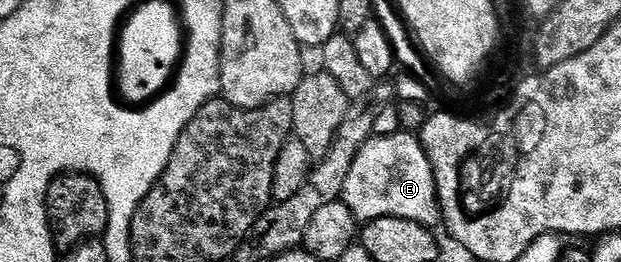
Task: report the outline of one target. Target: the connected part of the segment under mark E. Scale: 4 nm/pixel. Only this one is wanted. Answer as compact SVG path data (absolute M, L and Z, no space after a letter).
M398 130L395 133L395 136L378 134L367 140L356 162L352 162L352 170L348 170L341 201L359 222L395 216L414 220L431 230L437 229L440 224L438 187L422 141L408 132Z

